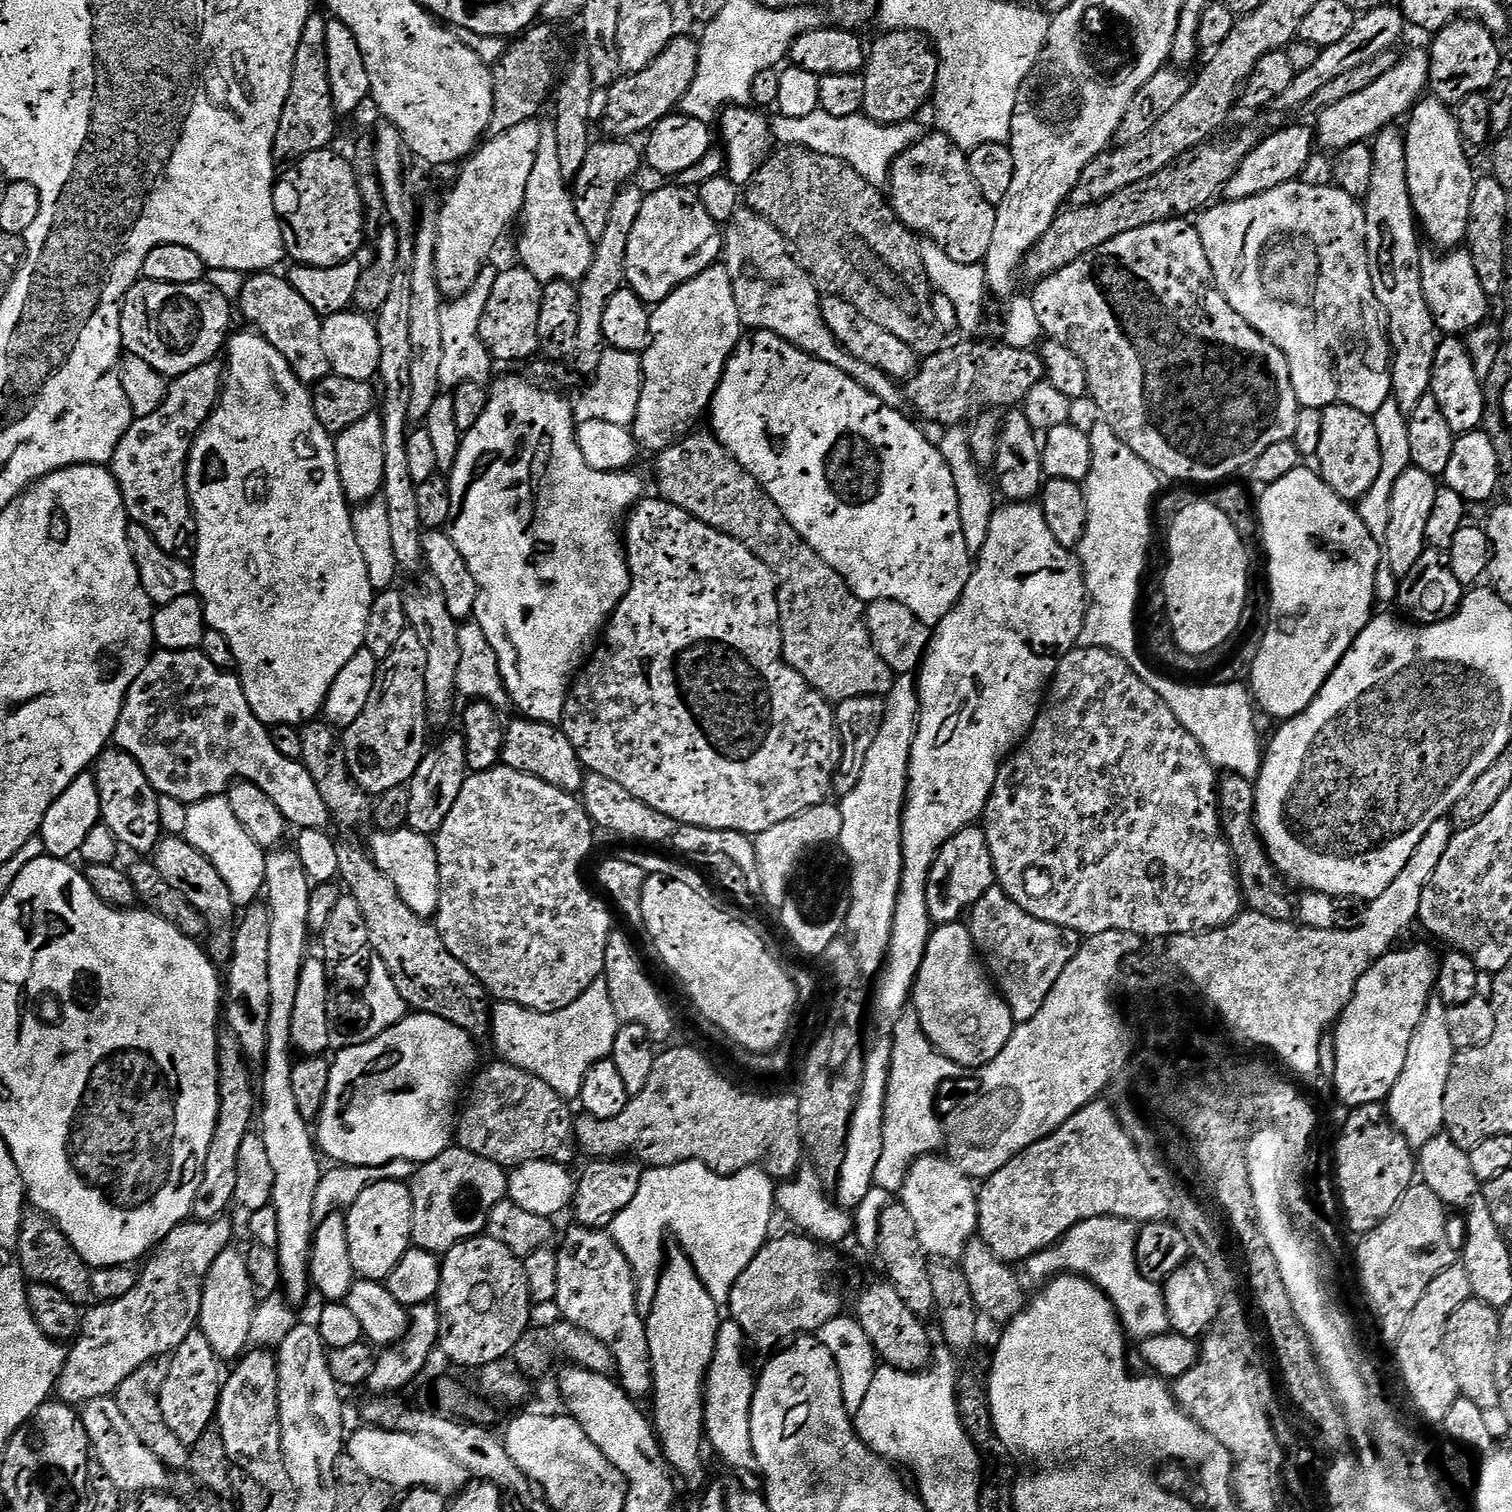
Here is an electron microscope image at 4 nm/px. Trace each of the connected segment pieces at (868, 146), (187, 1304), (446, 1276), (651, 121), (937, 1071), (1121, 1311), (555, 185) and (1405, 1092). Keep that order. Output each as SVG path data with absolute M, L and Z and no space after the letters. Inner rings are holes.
M820 109L802 119L790 119L783 115L779 115L777 119L772 134L779 143L781 141L784 146L808 148L812 152L837 157L855 168L869 184L877 186L887 183L896 157L923 139L926 134L926 129L918 120L878 124L863 114L837 118Z
M228 1218L193 1219L191 1222L179 1224L165 1240L160 1241L155 1251L147 1257L143 1265L145 1268L142 1268L134 1290L130 1290L126 1298L100 1302L87 1309L80 1331L60 1372L59 1399L65 1404L83 1406L99 1396L112 1396L122 1386L122 1382L126 1382L126 1378L130 1378L130 1374L138 1370L138 1366L159 1356L168 1356L175 1352L178 1346L182 1346L186 1334L197 1331L206 1274L210 1274L214 1258L218 1258L218 1254L225 1252L232 1243L232 1224ZM128 1315L132 1315L132 1320L126 1321L125 1324L111 1324L110 1321L104 1320L104 1316Z
M481 1234L443 1253L440 1291L434 1303L440 1315L439 1351L460 1368L479 1370L511 1357L514 1346L530 1327L532 1296L528 1293L525 1261L502 1242Z
M677 35L666 50L649 68L640 72L621 75L614 87L607 93L608 109L604 116L608 119L609 133L620 138L632 138L635 132L647 133L666 116L673 115L681 107L681 100L691 90L699 66L699 43L688 36Z
M915 1021L906 1027L899 1025L894 1038L891 1076L888 1079L884 1103L883 1152L875 1166L873 1185L891 1194L901 1193L913 1162L919 1156L935 1153L942 1144L942 1136L932 1126L938 1118L934 1094L942 1084L960 1074L959 1065L941 1054L925 1038Z
M1094 1216L1075 1224L1064 1236L1060 1237L1059 1245L1066 1246L1067 1271L1078 1276L1087 1276L1092 1283L1108 1295L1110 1302L1116 1307L1116 1315L1120 1317L1120 1327L1136 1342L1141 1342L1151 1336L1162 1335L1171 1329L1171 1320L1168 1317L1167 1304L1164 1301L1163 1287L1155 1280L1148 1280L1138 1270L1136 1261L1136 1234L1138 1228L1133 1221L1119 1220L1117 1216Z
M545 130L540 139L538 154L534 158L534 170L530 170L530 182L526 182L526 198L524 199L524 210L522 213L522 224L524 220L524 233L520 236L520 260L523 267L534 274L541 282L554 280L570 280L579 282L590 270L592 257L594 255L594 242L586 234L586 226L576 213L573 193L570 184L563 180L562 165L558 159L558 142L552 130Z
M1429 1003L1428 1017L1422 1030L1417 1031L1416 1037L1412 1039L1412 1049L1408 1052L1404 1069L1386 1101L1388 1119L1408 1139L1408 1144L1414 1150L1424 1148L1430 1138L1441 1135L1444 1127L1442 1098L1446 1094L1446 1082L1450 1078L1454 1045L1448 1032L1447 1015L1436 1016L1440 1012L1439 1007L1441 1008L1439 1003Z

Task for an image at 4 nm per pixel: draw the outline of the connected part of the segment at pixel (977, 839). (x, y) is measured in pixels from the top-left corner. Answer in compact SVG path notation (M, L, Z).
M969 826L958 834L954 834L954 838L947 840L942 847L940 853L936 855L936 860L932 864L932 873L928 876L928 914L929 917L937 925L951 924L959 921L960 916L969 911L972 905L978 902L978 898L982 898L982 894L986 894L986 890L990 890L997 883L996 867L992 861L990 854L990 846L988 839L984 833L983 827Z

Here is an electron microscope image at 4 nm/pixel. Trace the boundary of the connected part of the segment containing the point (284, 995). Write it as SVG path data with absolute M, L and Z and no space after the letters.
M305 828L296 840L296 853L287 848L275 848L265 855L265 893L271 914L270 1019L267 1054L262 1062L265 1072L260 1081L258 1120L262 1122L260 1135L275 1172L271 1203L278 1216L278 1246L275 1249L279 1254L281 1291L284 1299L293 1306L300 1306L312 1288L311 1251L316 1225L314 1200L322 1179L322 1167L311 1125L302 1118L294 1095L292 1026L298 981L308 954L306 946L310 937L308 922L312 884L330 884L340 875L337 841L331 840L326 833L324 828Z

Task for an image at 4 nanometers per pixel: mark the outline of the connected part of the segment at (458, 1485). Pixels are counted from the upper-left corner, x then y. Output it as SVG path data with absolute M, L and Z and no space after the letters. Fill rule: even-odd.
M360 1426L353 1436L351 1433L347 1437L346 1454L358 1462L358 1470L370 1474L370 1478L378 1478L378 1482L386 1482L393 1490L432 1488L436 1492L456 1494L470 1482L468 1471L462 1462L452 1458L432 1440L414 1434Z

